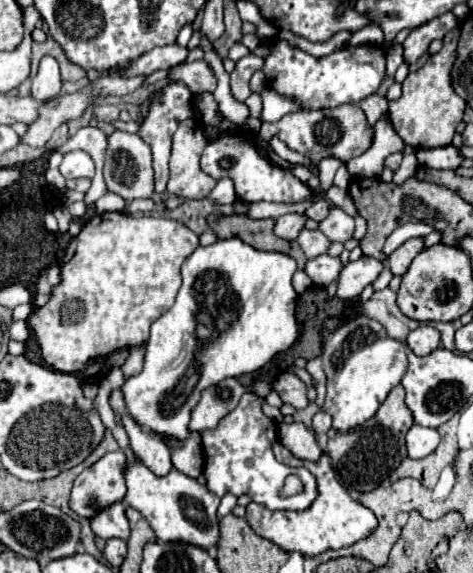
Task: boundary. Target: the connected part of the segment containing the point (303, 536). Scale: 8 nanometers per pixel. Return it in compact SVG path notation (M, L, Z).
M281 442L273 444L275 458L289 466L305 466L317 476L317 490L319 496L313 502L313 508L307 508L305 512L269 512L267 508L261 508L261 504L249 504L245 520L253 528L253 532L265 540L271 540L277 544L283 552L299 552L301 556L319 556L327 550L339 550L347 548L363 538L367 538L377 528L375 514L365 508L363 504L355 502L349 492L337 482L335 472L331 468L331 458L323 452L319 462L307 462L295 458Z

